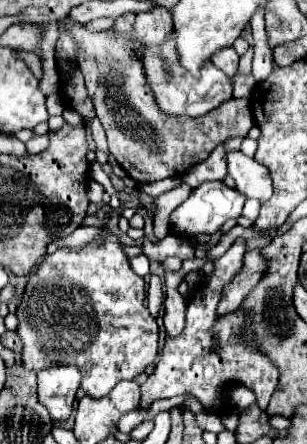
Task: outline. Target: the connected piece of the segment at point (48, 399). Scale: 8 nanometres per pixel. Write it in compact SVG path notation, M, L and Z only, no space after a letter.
M51 367L37 373L37 395L55 423L65 423L73 411L75 391L81 383L77 367Z

